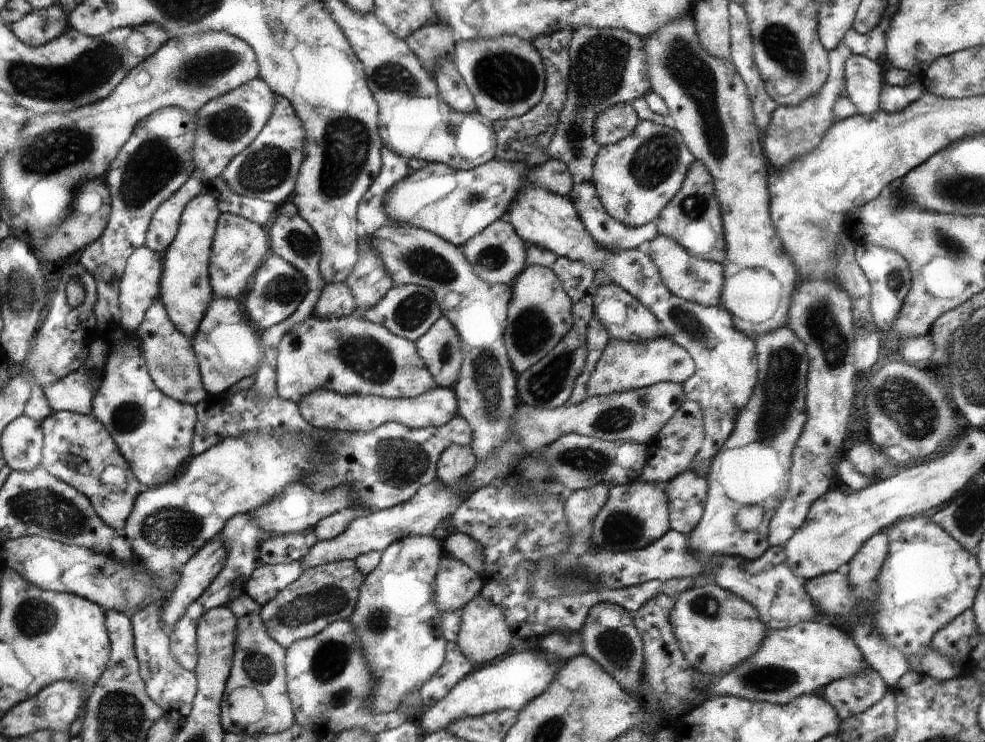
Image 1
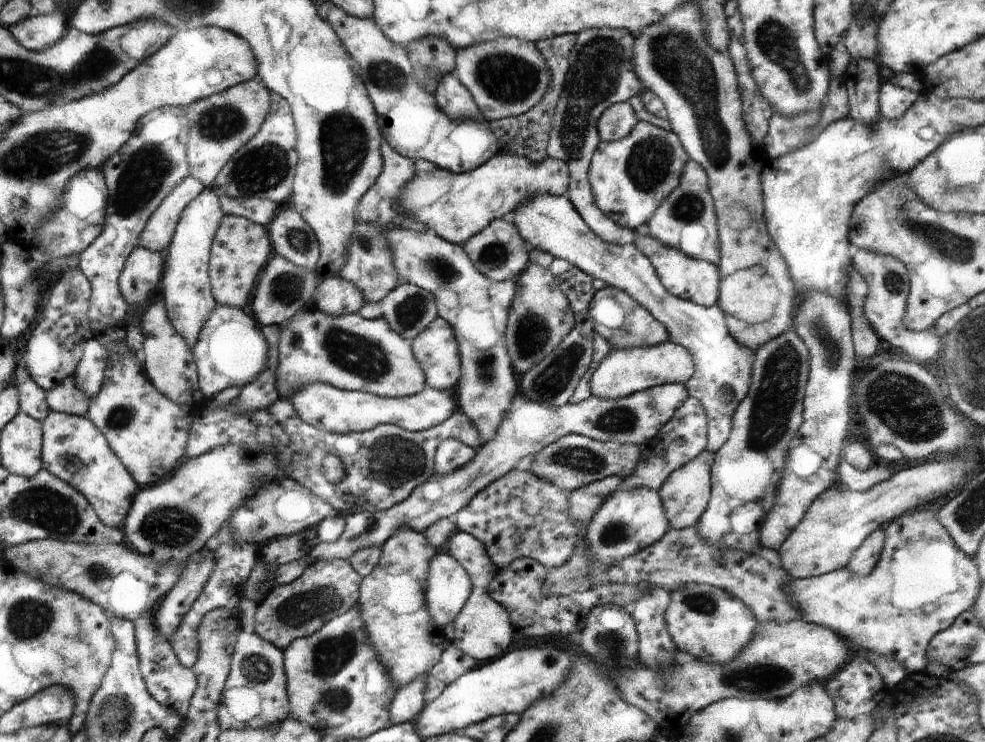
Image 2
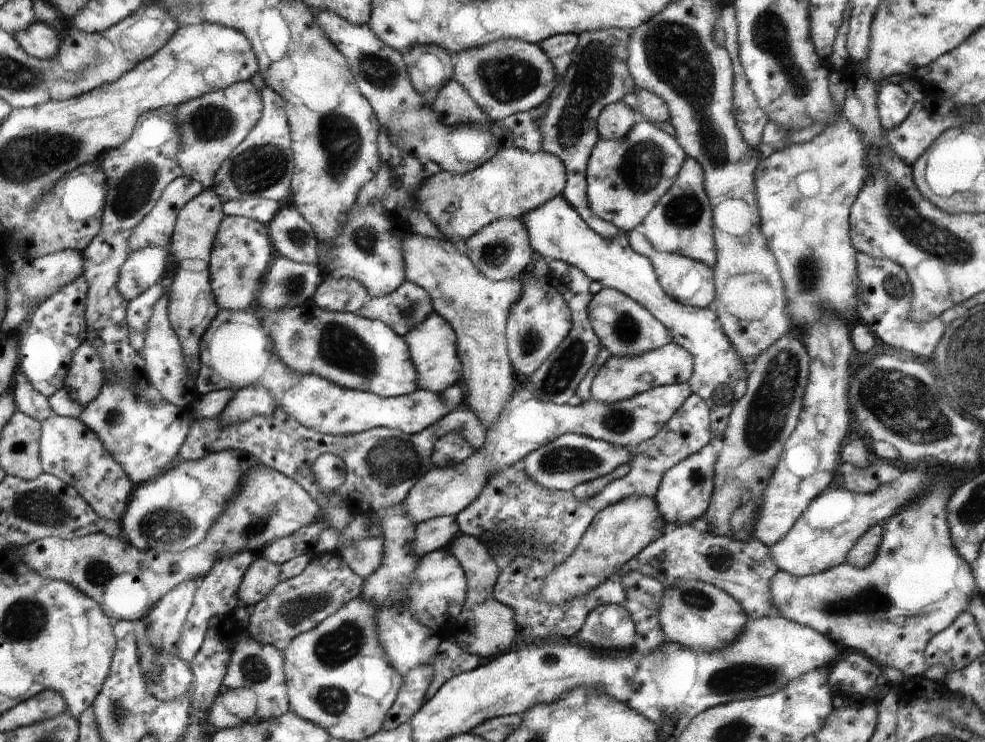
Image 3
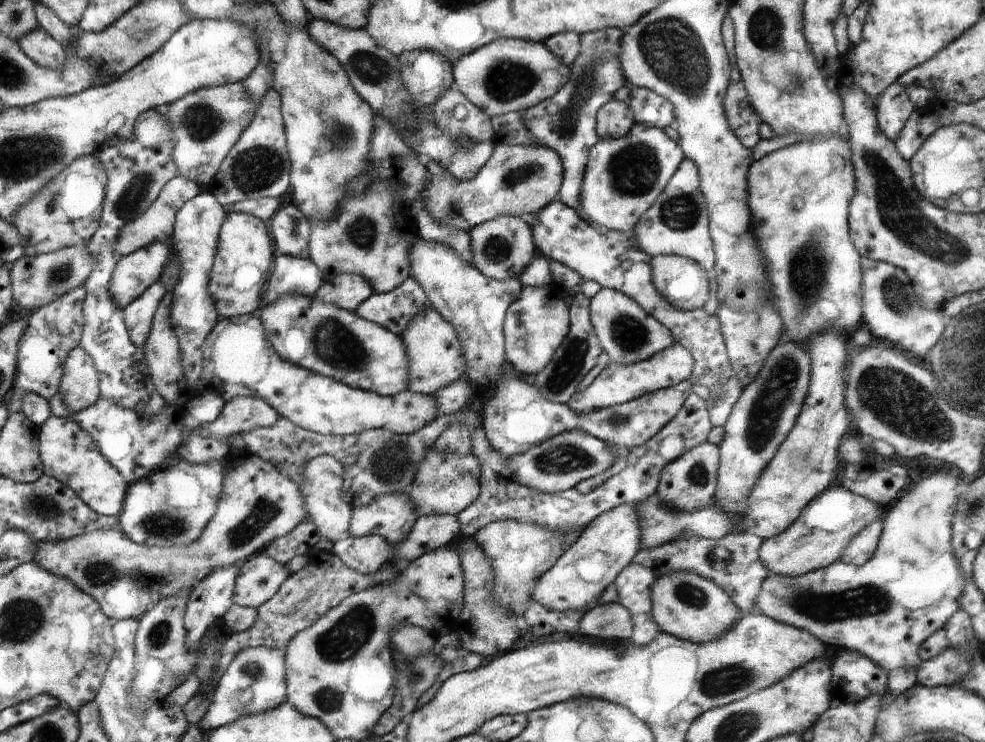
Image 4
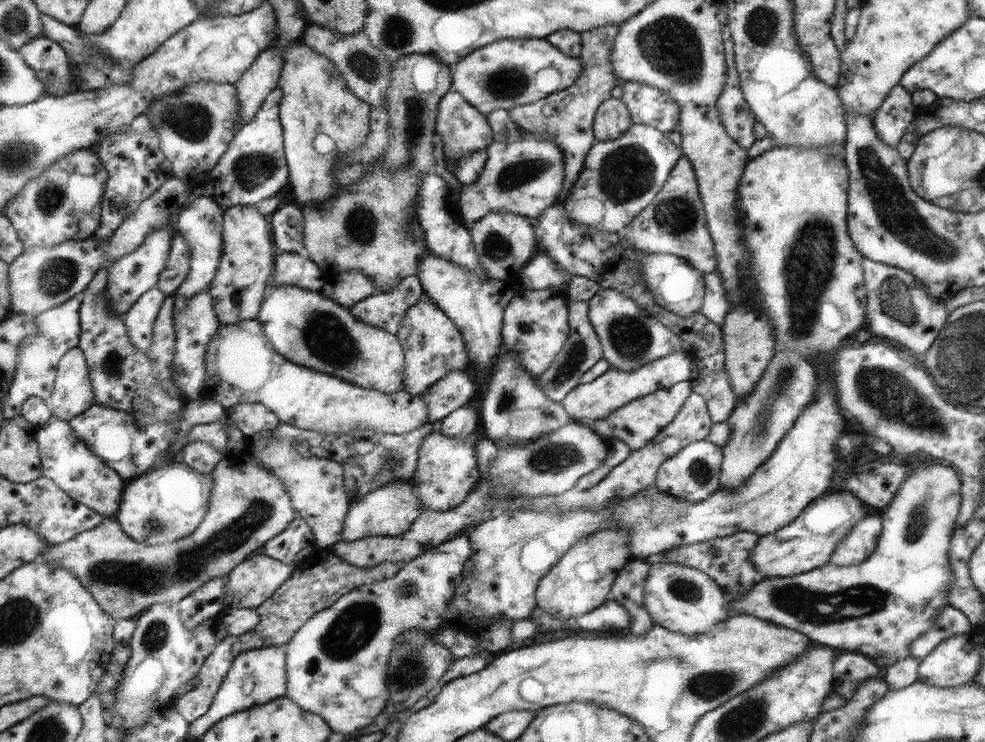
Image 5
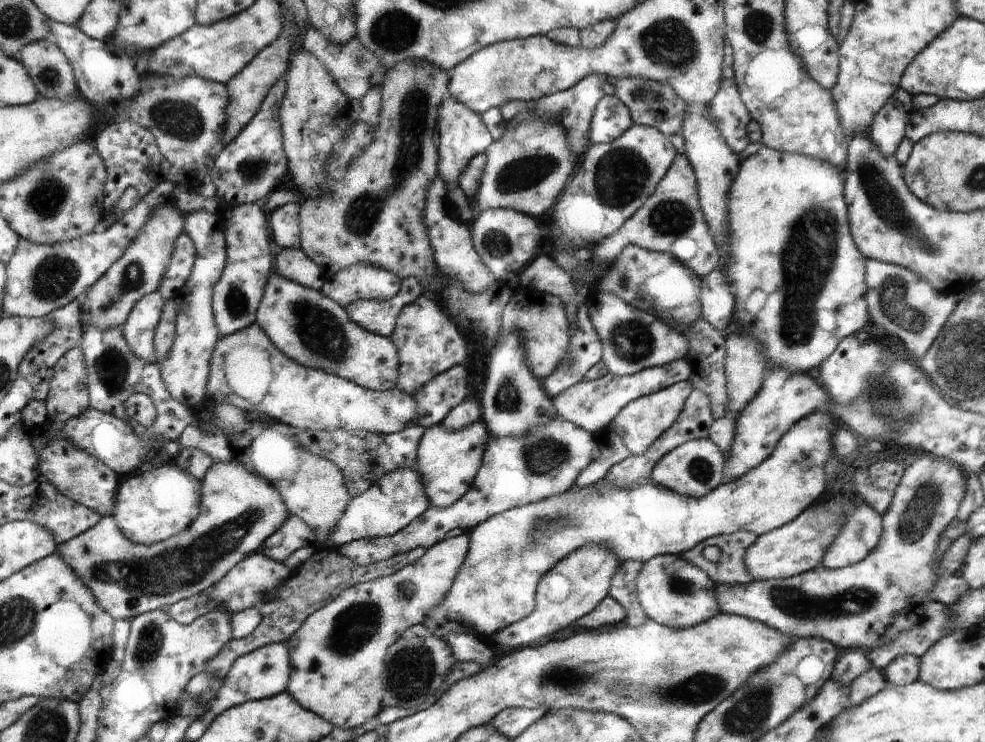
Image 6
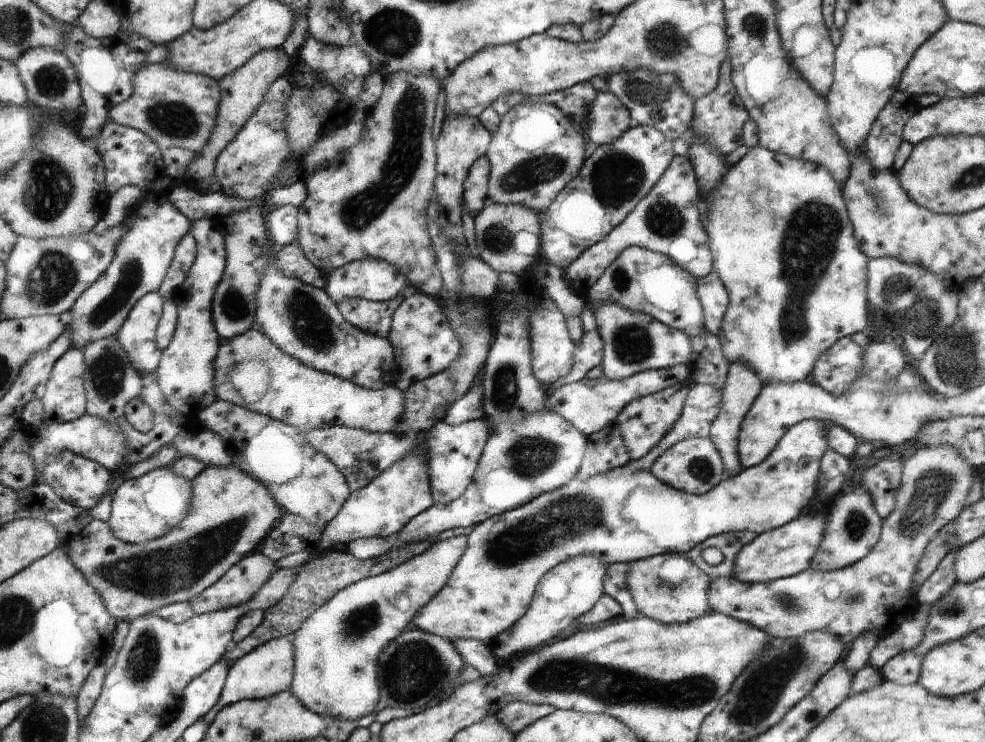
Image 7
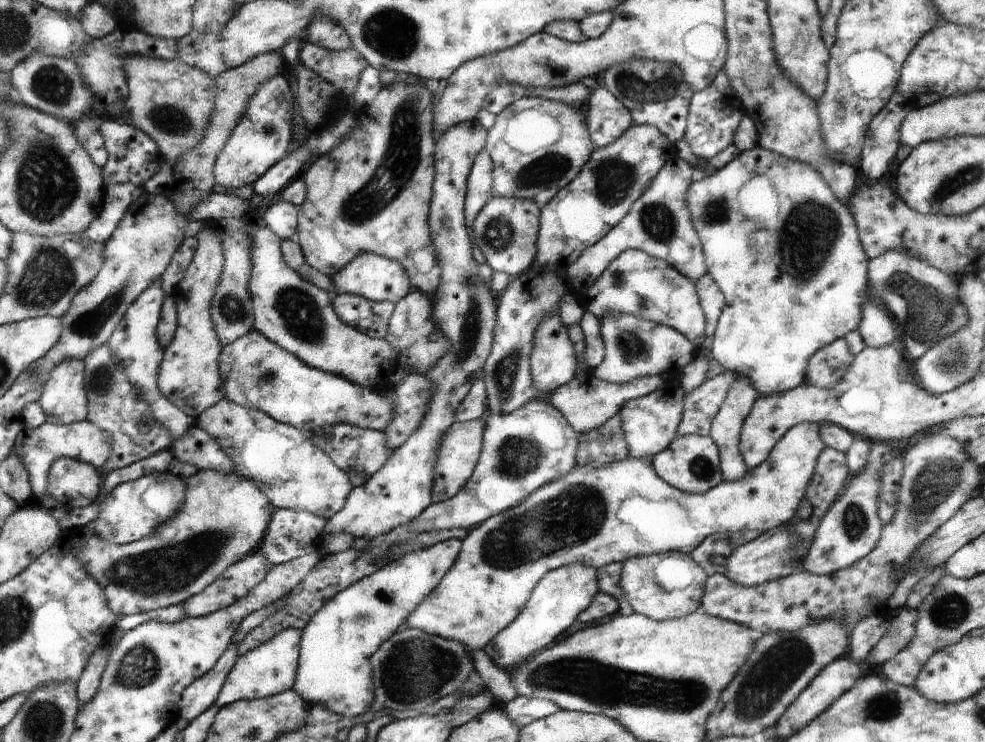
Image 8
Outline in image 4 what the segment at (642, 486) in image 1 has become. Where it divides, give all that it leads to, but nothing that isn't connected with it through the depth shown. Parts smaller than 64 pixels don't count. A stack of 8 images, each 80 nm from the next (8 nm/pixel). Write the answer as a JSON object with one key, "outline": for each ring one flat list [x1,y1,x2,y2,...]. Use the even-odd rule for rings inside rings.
{"outline":[[640,503,623,504,600,514,582,530,575,544,563,552,558,564,534,582,531,598,546,608,560,612,594,606,603,590,618,579,622,570,634,562,639,550,643,548,644,540,645,530]]}

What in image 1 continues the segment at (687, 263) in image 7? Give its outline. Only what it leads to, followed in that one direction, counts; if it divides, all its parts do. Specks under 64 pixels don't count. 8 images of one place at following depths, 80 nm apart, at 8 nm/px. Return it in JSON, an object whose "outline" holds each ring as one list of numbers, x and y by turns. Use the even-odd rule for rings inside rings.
{"outline":[[693,162,680,190,655,221,659,234,673,238,691,255,723,263,727,258,727,241,723,231,722,207,715,193,715,178,703,162]]}

